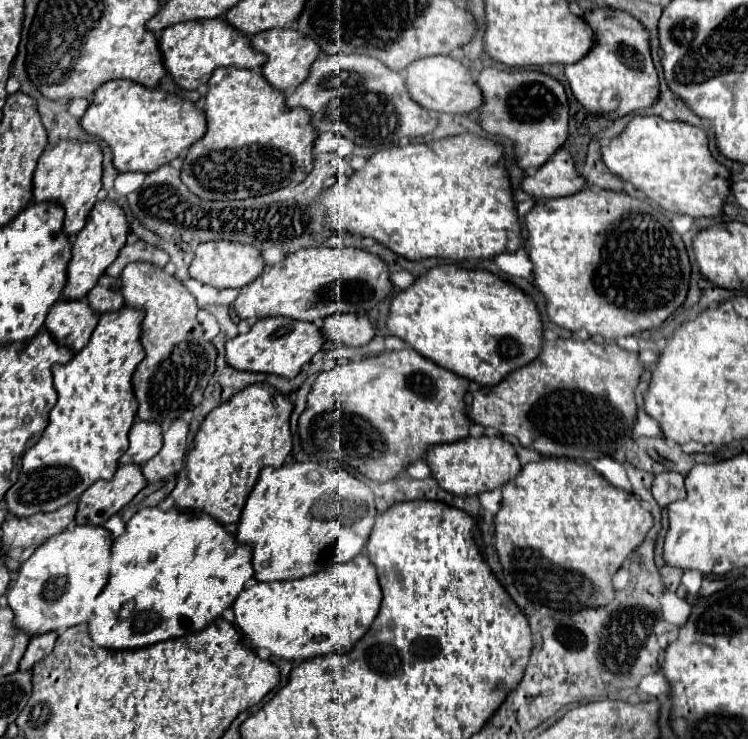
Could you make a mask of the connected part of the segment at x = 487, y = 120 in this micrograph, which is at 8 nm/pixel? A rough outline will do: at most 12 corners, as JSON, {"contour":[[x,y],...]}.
{"contour":[[487,67],[481,127],[541,167],[569,135],[563,85]]}

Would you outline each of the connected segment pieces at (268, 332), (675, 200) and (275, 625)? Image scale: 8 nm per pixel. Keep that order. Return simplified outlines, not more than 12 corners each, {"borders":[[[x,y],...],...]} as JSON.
{"borders":[[[261,317],[227,341],[239,371],[295,377],[323,347],[315,323]],[[637,115],[601,147],[665,211],[719,217],[731,171],[695,125]],[[365,553],[253,583],[235,625],[281,659],[349,653],[381,605]]]}

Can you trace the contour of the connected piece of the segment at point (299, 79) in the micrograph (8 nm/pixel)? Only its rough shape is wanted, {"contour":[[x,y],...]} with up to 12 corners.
{"contour":[[295,29],[251,37],[269,57],[263,75],[279,91],[293,91],[321,55]]}

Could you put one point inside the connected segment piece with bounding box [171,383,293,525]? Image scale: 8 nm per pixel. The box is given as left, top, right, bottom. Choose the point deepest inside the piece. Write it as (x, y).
(237, 439)

